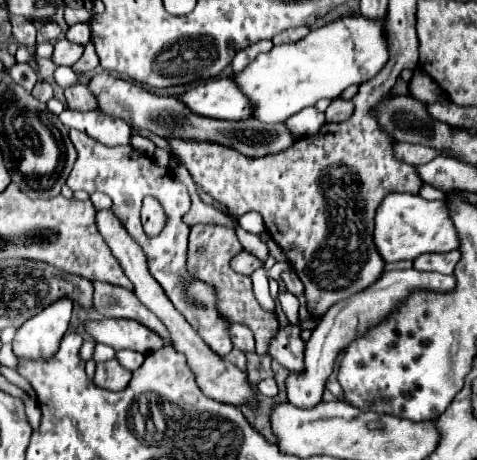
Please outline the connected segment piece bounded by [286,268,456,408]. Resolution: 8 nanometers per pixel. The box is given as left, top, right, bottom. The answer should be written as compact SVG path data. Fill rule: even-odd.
M390 270L384 272L382 278L378 278L378 282L374 282L374 286L368 286L366 290L360 290L358 294L336 302L326 314L324 320L320 318L320 322L316 324L312 338L306 344L306 370L302 374L290 374L286 388L288 388L288 400L298 406L298 408L314 408L318 406L318 402L322 402L322 392L324 392L324 384L326 378L332 374L334 370L334 362L338 352L342 352L356 336L360 336L364 330L368 330L370 326L378 324L384 316L390 314L390 310L404 300L414 288L424 288L424 290L436 290L436 292L448 292L452 290L456 284L454 276L444 276L438 272L420 272L420 270Z

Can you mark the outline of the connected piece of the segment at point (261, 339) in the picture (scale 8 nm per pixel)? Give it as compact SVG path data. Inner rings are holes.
M198 224L190 228L190 244L188 244L188 270L194 278L212 284L218 290L218 310L226 314L232 322L242 322L254 332L256 338L256 354L266 356L268 344L278 332L278 320L274 312L266 312L252 292L252 280L244 274L238 274L230 268L230 260L234 254L242 250L242 244L236 238L236 232L228 226L206 226Z

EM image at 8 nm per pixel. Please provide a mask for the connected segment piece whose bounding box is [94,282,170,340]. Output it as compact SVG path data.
M94 282L94 308L104 316L104 318L130 318L146 328L154 330L160 338L170 340L170 334L166 326L158 320L156 314L152 314L142 302L138 302L136 294L132 290L106 284L106 282Z

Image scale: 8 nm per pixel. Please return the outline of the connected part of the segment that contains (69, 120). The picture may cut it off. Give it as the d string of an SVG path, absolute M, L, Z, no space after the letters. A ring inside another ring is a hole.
M66 108L58 118L66 128L82 130L106 146L129 145L133 134L133 129L123 120L108 118L108 115L100 110L76 112Z

